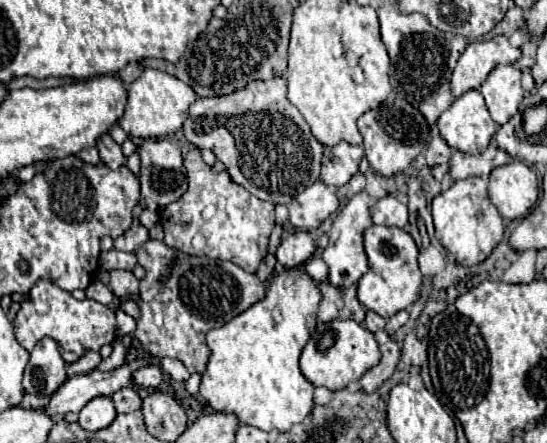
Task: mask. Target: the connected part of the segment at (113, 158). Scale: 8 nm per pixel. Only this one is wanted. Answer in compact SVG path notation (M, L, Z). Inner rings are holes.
M104 134L104 136L98 140L98 152L100 152L102 162L104 162L108 168L112 168L112 170L118 170L120 166L126 164L126 156L122 154L120 146L118 146L108 134Z

